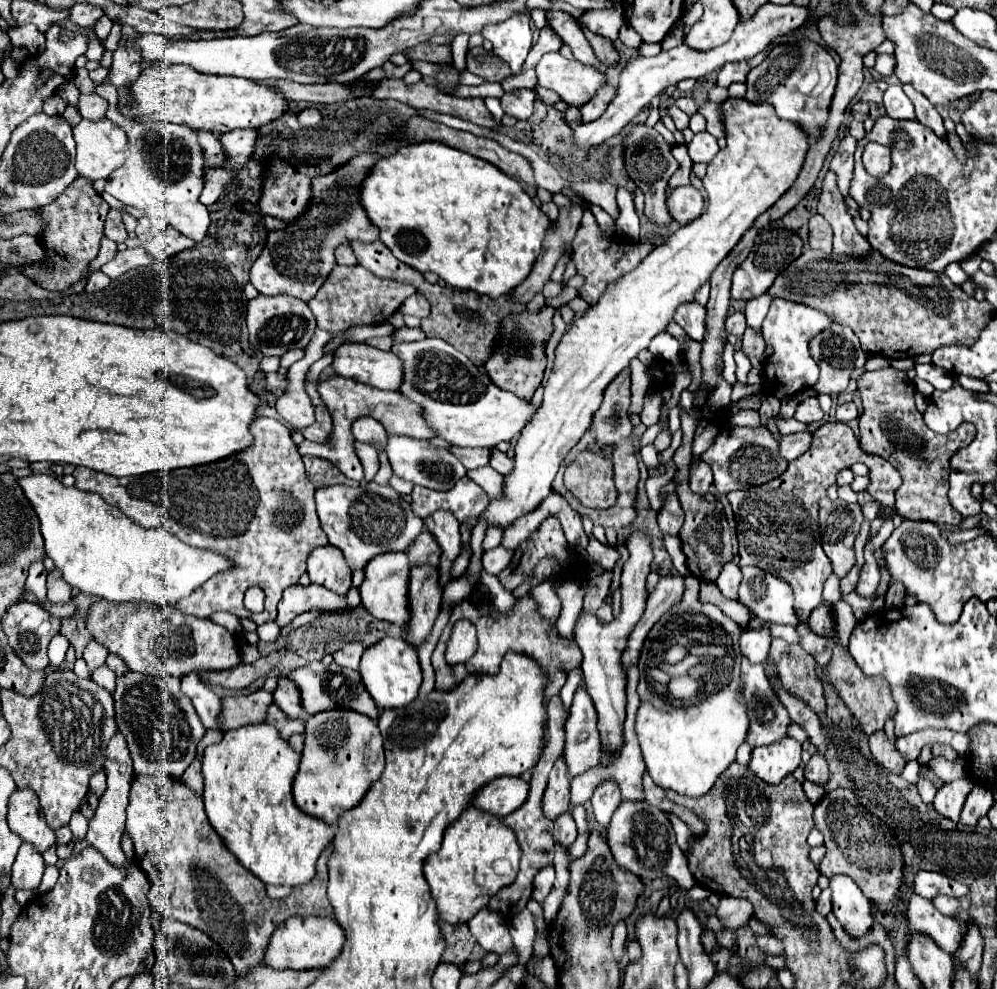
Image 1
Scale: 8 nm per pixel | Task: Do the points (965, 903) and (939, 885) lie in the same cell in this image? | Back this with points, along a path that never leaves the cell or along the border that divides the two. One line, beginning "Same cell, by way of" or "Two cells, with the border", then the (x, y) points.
Two cells, with the border (933, 902), (937, 897), (943, 895), (961, 898), (966, 897), (968, 894), (970, 894)

